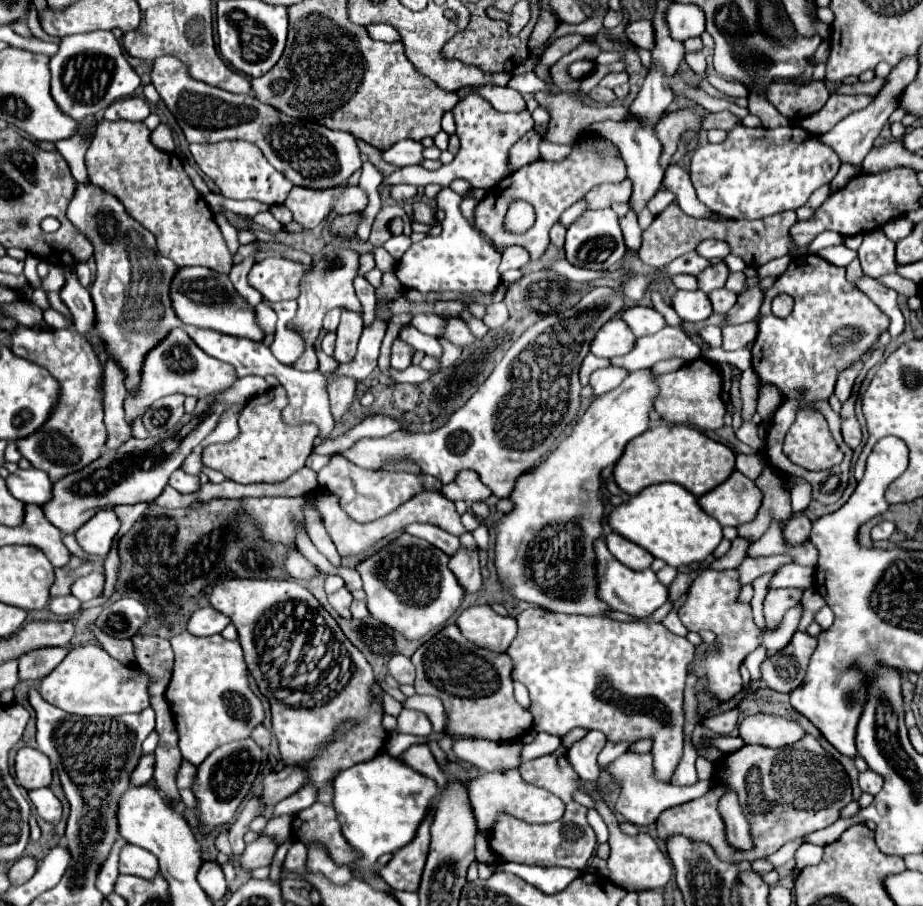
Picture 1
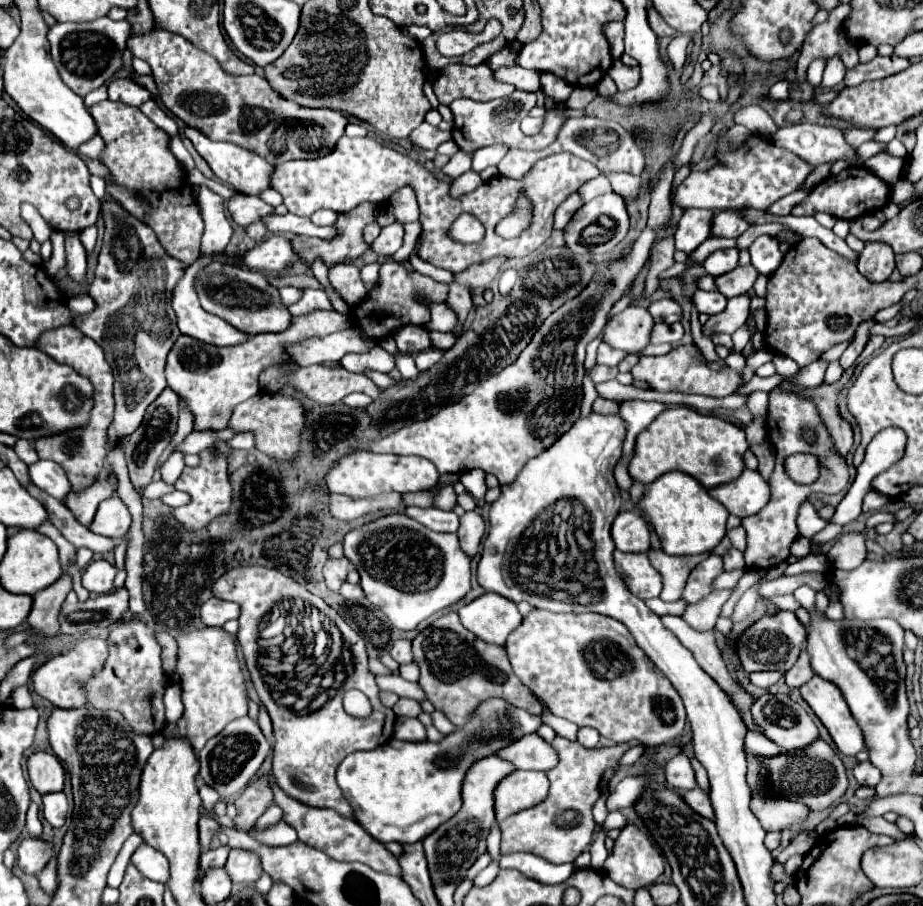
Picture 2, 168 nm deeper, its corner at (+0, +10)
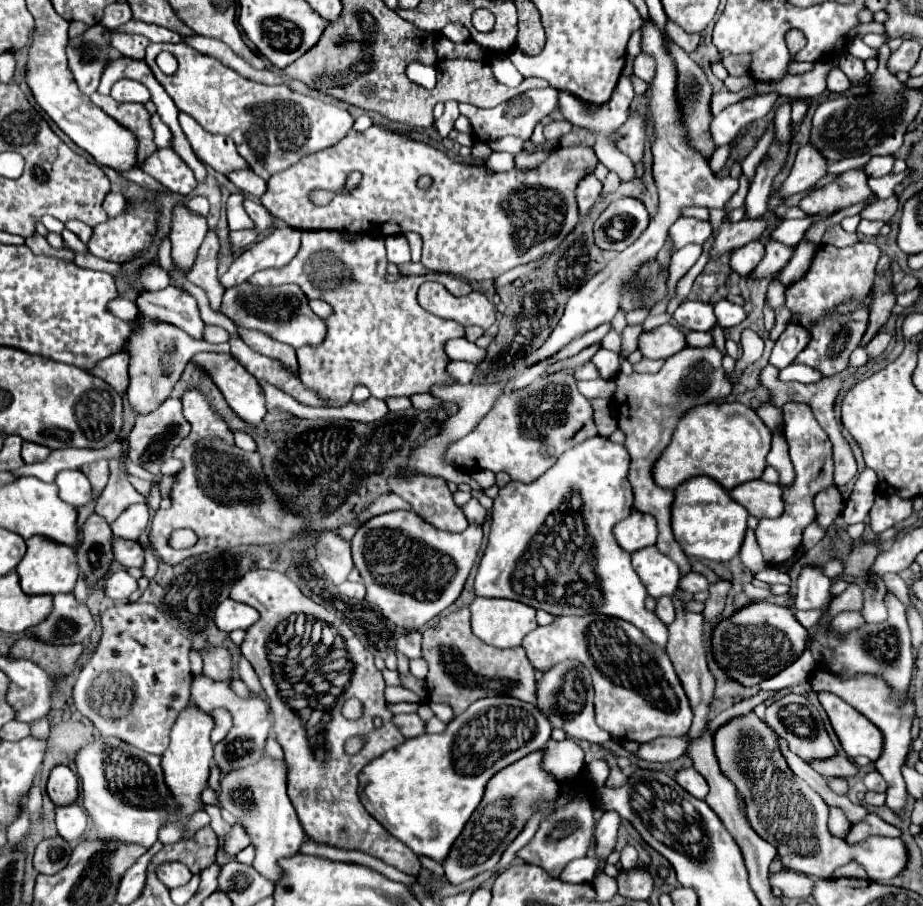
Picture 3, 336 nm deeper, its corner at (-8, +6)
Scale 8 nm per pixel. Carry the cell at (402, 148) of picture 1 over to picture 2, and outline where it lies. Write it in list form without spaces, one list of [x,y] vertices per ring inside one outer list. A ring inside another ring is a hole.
[[[422,122],[416,130],[412,130],[412,134],[408,136],[412,146],[424,148],[424,150],[436,150],[436,146],[444,140],[450,140],[450,132],[440,132],[436,126],[430,126],[426,122]]]

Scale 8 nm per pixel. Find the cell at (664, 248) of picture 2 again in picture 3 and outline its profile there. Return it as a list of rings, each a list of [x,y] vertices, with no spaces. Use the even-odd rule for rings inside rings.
[[[626,326],[622,332],[622,348],[620,356],[628,358],[638,348],[638,336],[642,334],[642,326]]]

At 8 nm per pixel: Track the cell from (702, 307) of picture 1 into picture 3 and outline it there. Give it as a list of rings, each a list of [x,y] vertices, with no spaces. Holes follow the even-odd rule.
[[[720,300],[718,304],[714,304],[714,312],[716,312],[716,318],[718,318],[718,324],[722,328],[732,328],[732,326],[738,326],[740,322],[746,320],[746,312],[742,306],[730,302],[730,300]]]

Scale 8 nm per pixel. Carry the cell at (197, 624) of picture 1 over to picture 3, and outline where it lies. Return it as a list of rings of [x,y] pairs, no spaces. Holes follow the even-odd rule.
[[[228,598],[226,602],[222,602],[218,608],[216,608],[216,626],[224,632],[232,632],[232,630],[248,630],[256,620],[260,618],[258,610],[254,610],[252,606],[248,604],[242,604],[242,602],[236,602],[232,598]]]

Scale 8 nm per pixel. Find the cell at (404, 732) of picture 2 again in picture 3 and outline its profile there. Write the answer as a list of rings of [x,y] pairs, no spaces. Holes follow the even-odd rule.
[[[398,714],[392,718],[394,724],[398,726],[398,730],[402,732],[404,738],[416,738],[420,734],[424,734],[424,722],[418,714]]]

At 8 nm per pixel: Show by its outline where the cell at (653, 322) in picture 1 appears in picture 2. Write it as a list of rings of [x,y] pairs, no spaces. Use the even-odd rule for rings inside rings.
[[[662,298],[662,300],[652,302],[648,306],[648,312],[654,318],[654,322],[666,322],[666,324],[674,324],[682,316],[680,306],[674,300],[670,300],[670,298]]]

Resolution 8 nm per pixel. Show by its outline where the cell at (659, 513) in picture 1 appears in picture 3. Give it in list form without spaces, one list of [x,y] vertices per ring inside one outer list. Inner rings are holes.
[[[694,476],[674,490],[676,498],[672,504],[672,530],[676,542],[684,554],[698,560],[728,562],[732,560],[744,542],[748,512],[744,506],[734,502],[728,490],[722,490],[714,478]]]

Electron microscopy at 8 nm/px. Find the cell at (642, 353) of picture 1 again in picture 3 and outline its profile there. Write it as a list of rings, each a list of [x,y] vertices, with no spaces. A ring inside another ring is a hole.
[[[688,332],[686,338],[688,338],[688,346],[692,346],[692,348],[714,346],[714,338],[710,332]]]

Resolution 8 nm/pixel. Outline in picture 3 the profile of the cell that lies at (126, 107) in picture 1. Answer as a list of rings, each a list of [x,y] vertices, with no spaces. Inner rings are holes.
[[[118,80],[114,86],[112,86],[112,92],[110,96],[114,96],[118,102],[138,102],[138,104],[144,104],[150,100],[150,94],[148,90],[136,82],[136,80]]]

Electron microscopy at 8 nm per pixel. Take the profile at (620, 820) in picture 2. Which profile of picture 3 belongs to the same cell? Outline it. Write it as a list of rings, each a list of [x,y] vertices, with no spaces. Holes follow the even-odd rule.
[[[584,856],[580,860],[570,862],[558,878],[564,882],[570,882],[570,884],[584,884],[584,882],[592,882],[594,872],[596,872],[596,858]]]

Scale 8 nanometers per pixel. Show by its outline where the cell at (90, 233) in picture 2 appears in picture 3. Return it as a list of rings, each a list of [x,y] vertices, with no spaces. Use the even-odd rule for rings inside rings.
[[[110,192],[104,200],[104,210],[108,212],[108,216],[118,216],[122,212],[122,208],[126,206],[126,198],[122,196],[122,192]]]

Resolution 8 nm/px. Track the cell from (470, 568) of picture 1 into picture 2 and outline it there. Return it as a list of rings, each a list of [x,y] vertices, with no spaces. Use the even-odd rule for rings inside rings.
[[[466,512],[460,518],[460,528],[458,528],[458,542],[460,548],[466,556],[474,558],[480,546],[480,540],[484,536],[484,520],[476,512]]]

